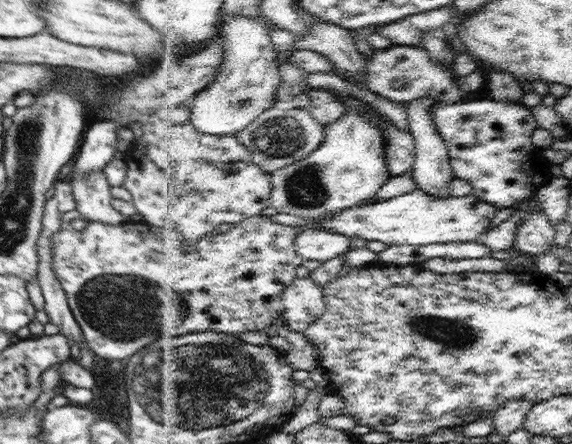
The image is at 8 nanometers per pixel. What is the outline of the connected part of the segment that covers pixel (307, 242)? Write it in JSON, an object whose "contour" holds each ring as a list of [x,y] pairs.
{"contour":[[[308,227],[298,236],[298,251],[304,260],[331,262],[352,249],[352,237],[330,227]]]}

